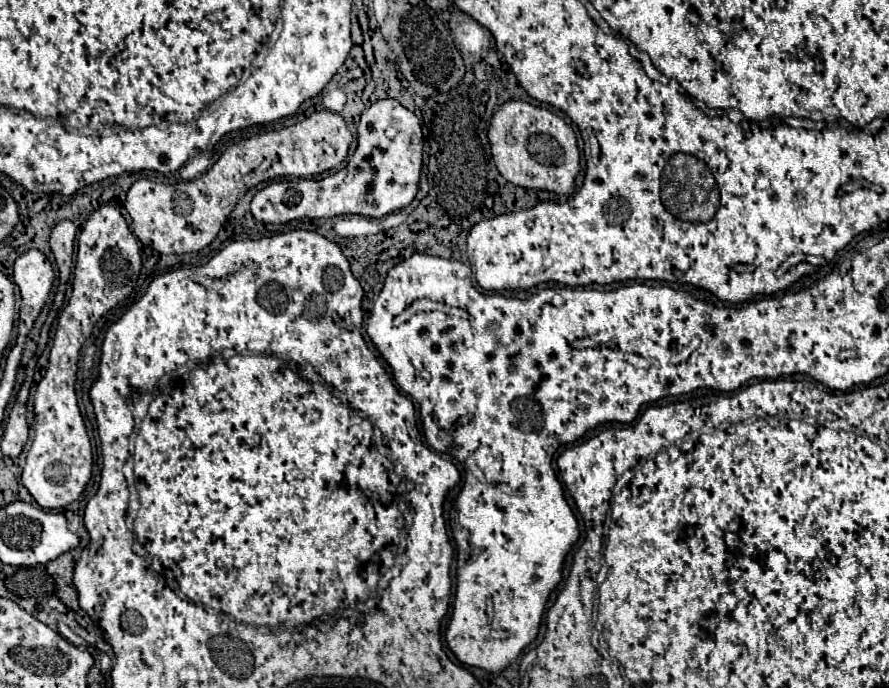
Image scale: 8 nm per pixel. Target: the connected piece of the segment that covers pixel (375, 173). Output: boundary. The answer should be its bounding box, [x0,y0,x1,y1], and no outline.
[252,99,422,223]

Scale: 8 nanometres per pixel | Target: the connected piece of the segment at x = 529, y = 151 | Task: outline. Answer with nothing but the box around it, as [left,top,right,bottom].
[488,101,580,195]

